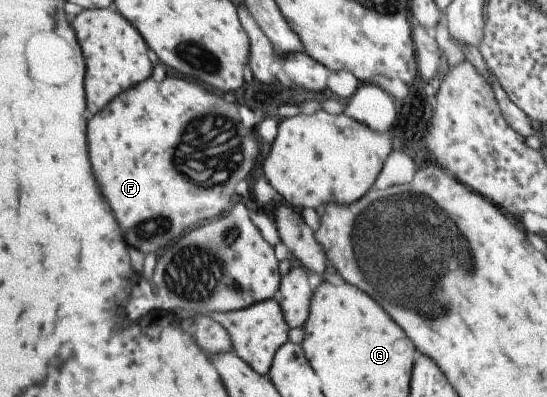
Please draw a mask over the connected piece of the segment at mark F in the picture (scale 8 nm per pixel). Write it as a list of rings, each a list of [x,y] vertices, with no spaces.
[[[166,77],[164,81],[156,81],[156,79],[146,79],[146,83],[140,83],[138,87],[132,87],[130,91],[126,91],[126,95],[118,95],[118,99],[114,99],[114,103],[110,103],[110,107],[106,107],[104,111],[100,111],[92,121],[90,121],[90,159],[94,163],[94,171],[98,175],[98,183],[106,195],[106,199],[110,201],[110,205],[114,207],[116,219],[120,223],[120,227],[124,231],[130,229],[130,233],[126,233],[126,239],[130,245],[138,247],[144,253],[156,253],[162,247],[170,245],[174,239],[178,239],[188,225],[198,223],[198,221],[206,221],[206,219],[214,219],[220,217],[222,213],[226,213],[230,209],[232,203],[232,195],[238,187],[240,181],[248,179],[250,173],[254,171],[256,163],[260,157],[260,141],[256,137],[256,131],[252,133],[240,119],[240,111],[238,105],[228,103],[222,95],[206,89],[202,83],[192,81],[192,79],[184,79],[184,77]]]

